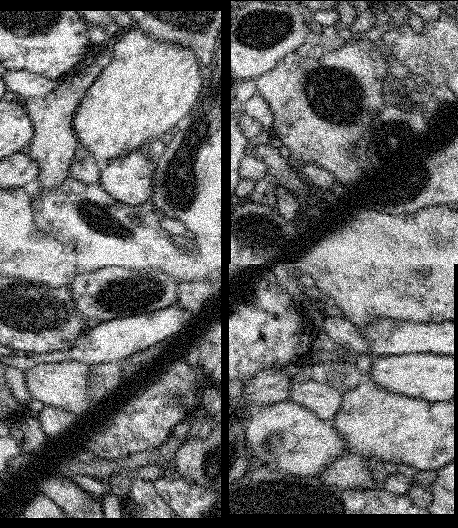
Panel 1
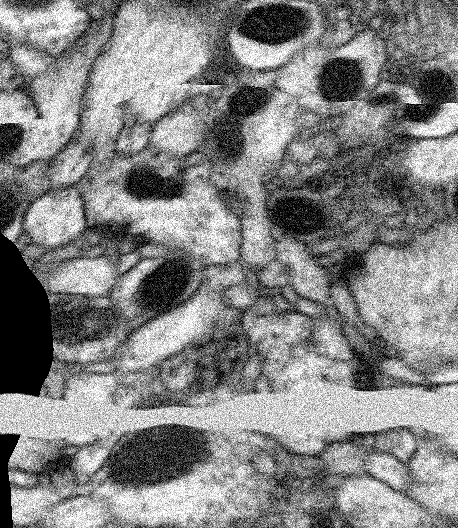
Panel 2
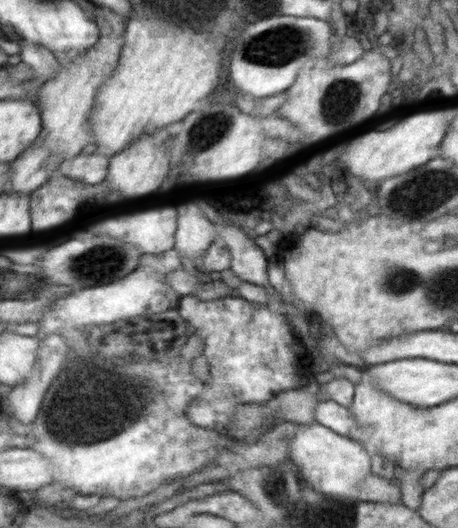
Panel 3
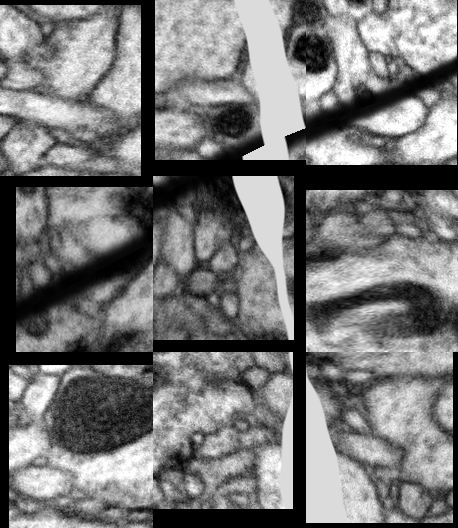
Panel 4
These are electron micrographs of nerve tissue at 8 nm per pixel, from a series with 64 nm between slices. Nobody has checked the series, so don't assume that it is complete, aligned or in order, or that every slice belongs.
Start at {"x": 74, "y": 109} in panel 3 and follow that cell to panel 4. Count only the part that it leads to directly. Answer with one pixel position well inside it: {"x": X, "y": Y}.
{"x": 76, "y": 57}

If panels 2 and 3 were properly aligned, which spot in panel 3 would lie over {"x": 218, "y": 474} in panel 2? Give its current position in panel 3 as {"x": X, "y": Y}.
{"x": 149, "y": 431}

